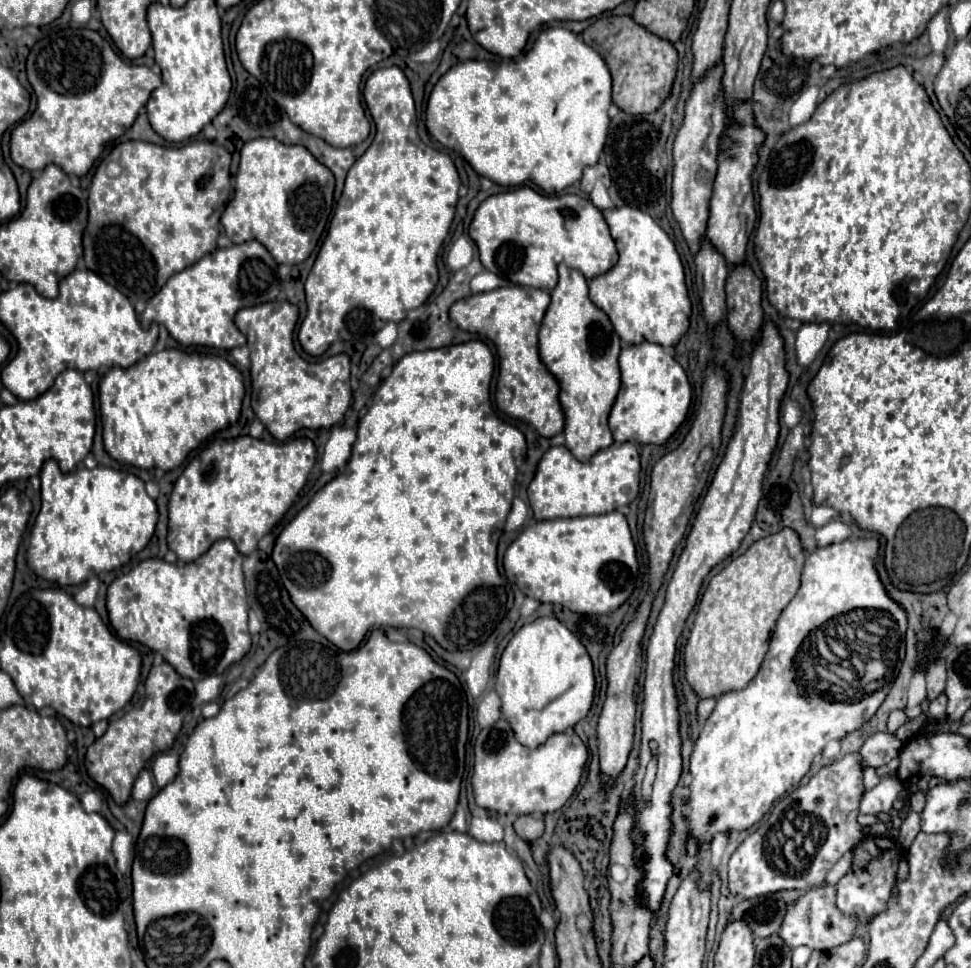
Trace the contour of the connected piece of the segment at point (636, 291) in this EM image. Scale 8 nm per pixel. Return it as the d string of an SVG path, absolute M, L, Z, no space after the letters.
M629 205L601 213L617 245L619 259L607 273L589 281L591 301L609 315L615 333L625 343L635 345L645 339L663 347L673 347L687 331L691 315L683 265L673 241L649 213Z

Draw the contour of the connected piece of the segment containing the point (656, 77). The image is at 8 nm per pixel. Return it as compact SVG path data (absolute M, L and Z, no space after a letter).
M627 15L601 17L591 23L581 37L605 59L613 77L613 103L619 109L631 115L645 115L657 111L669 97L677 71L677 51L669 41L659 39Z

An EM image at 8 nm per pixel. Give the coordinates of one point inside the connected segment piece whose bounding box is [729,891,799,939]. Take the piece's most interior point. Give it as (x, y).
(763, 915)

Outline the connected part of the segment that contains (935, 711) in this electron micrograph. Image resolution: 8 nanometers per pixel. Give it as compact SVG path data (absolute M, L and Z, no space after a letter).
M941 695L941 697L937 697L937 701L933 701L929 705L929 715L933 719L945 719L945 707L947 707L947 697Z

